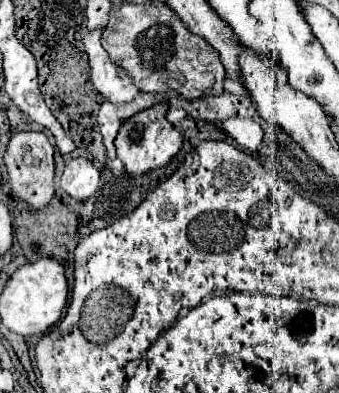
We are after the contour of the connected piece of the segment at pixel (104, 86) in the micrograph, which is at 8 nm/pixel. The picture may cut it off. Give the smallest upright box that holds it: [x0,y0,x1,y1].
[83,28,139,106]

